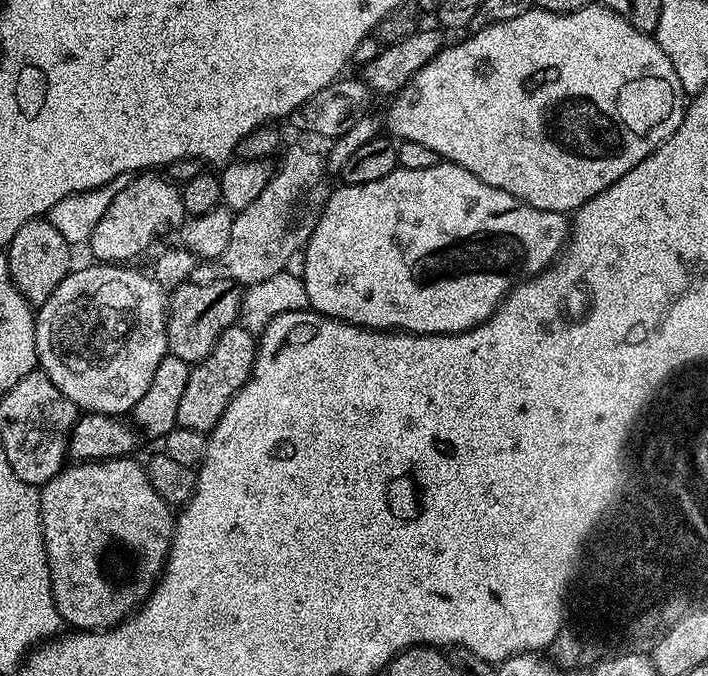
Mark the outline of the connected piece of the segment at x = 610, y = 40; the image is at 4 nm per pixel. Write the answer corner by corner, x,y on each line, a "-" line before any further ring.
589,3
588,7
573,12
548,12
545,8
533,6
526,14
518,14
518,18
510,18
510,22
498,22
485,28
475,29
473,36
465,38
461,44
453,48
444,46
432,60
426,62
403,89
391,97
392,105
388,108
386,128
397,141
409,140
421,146
430,146
441,161
457,164
470,174
482,178
490,186
498,190
506,190
506,194
514,194
522,202
534,206
538,210
563,212
571,214
581,208
586,201
602,194
622,174
634,170
654,150
658,150
678,130
684,117
686,94
682,90
682,82
678,82
678,74
674,74
674,66
666,54
658,46
658,42
647,32
639,32
626,18
614,14
599,3

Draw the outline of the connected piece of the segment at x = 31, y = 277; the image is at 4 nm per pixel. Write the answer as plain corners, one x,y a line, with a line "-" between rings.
46,218
27,220
18,234
14,234
6,249
10,278
29,304
42,305
46,298
50,298
50,294
54,294
54,290
58,290
58,282
62,282
62,278
73,271
72,252
73,245
68,244
66,238
62,238
62,234
58,234
58,230
54,230

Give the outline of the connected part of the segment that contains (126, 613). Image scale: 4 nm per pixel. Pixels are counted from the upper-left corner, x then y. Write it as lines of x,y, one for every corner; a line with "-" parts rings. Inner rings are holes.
121,458
118,460
89,460
87,462
72,462
61,468
60,473
54,478
50,478
39,489
40,494
40,517
42,518
42,530
44,531
44,545
48,555
48,565
50,566
50,582
52,583
52,593
54,594
54,606
58,610
61,621
65,625
76,630
86,632
98,632
105,628
114,628
118,624
123,624
145,600
152,594
152,589
156,587
157,580
160,579
161,572
164,571
164,562
168,559
168,548
172,545
172,530
174,527
173,509
150,486
150,478
143,463
135,464
135,459

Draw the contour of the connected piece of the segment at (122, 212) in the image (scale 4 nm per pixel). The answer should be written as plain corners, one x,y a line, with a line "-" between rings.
145,170
133,175
128,184
110,202
102,222
94,226
94,234
88,239
87,247
97,261
106,264
123,265
132,262
135,256
140,256
152,243
156,236
175,229
184,224
186,213
181,200
181,189
171,184
159,171

